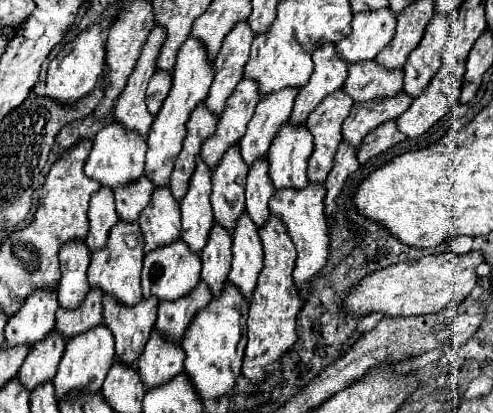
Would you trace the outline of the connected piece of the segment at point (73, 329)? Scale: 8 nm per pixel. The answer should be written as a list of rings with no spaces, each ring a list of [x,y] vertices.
[[[91,287],[91,291],[85,295],[85,301],[77,309],[57,309],[57,323],[55,329],[65,337],[71,339],[97,323],[103,321],[103,305],[101,305],[103,291],[99,287]]]

